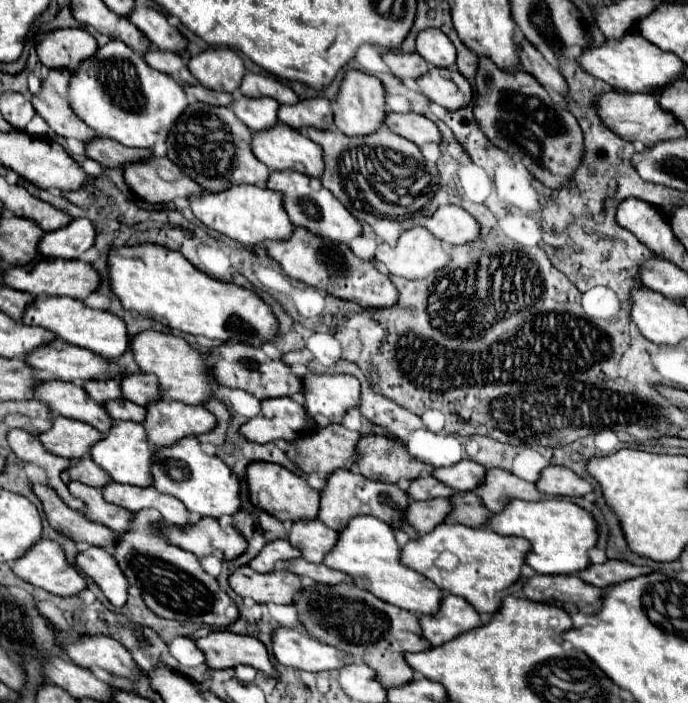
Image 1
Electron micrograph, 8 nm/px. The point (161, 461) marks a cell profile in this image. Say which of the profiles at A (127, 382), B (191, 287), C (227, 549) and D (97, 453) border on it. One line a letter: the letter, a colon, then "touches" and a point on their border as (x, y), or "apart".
A: apart
B: apart
C: touches (209, 516)
D: touches (151, 466)

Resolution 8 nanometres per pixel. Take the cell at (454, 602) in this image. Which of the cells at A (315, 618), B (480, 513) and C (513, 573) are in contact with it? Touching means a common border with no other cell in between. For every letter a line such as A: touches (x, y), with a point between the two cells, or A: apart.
A: touches (422, 632)
B: apart
C: touches (467, 601)

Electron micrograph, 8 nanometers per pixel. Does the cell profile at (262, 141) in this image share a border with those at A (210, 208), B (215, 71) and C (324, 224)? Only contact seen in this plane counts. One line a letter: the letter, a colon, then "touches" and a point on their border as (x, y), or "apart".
A: apart
B: apart
C: touches (297, 171)

